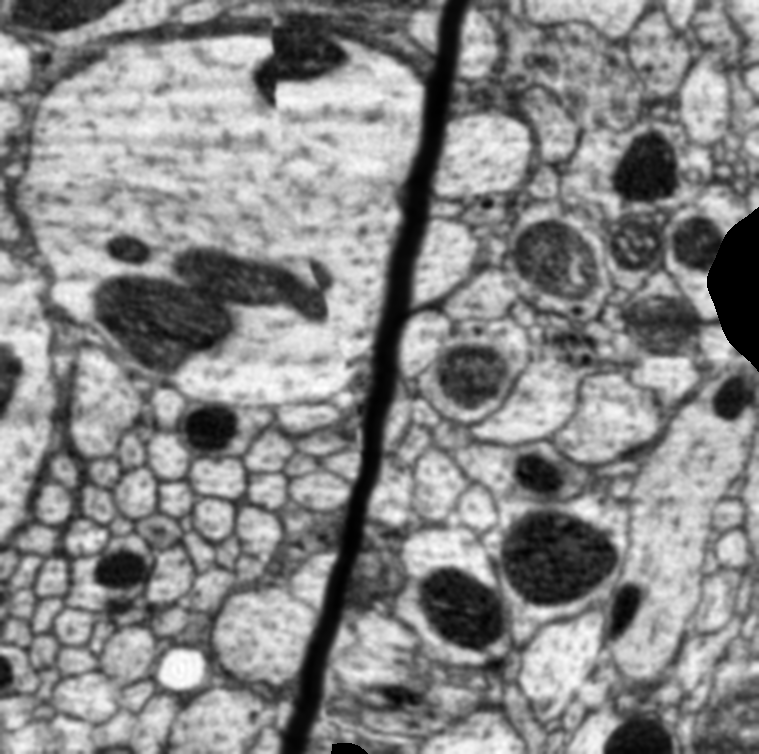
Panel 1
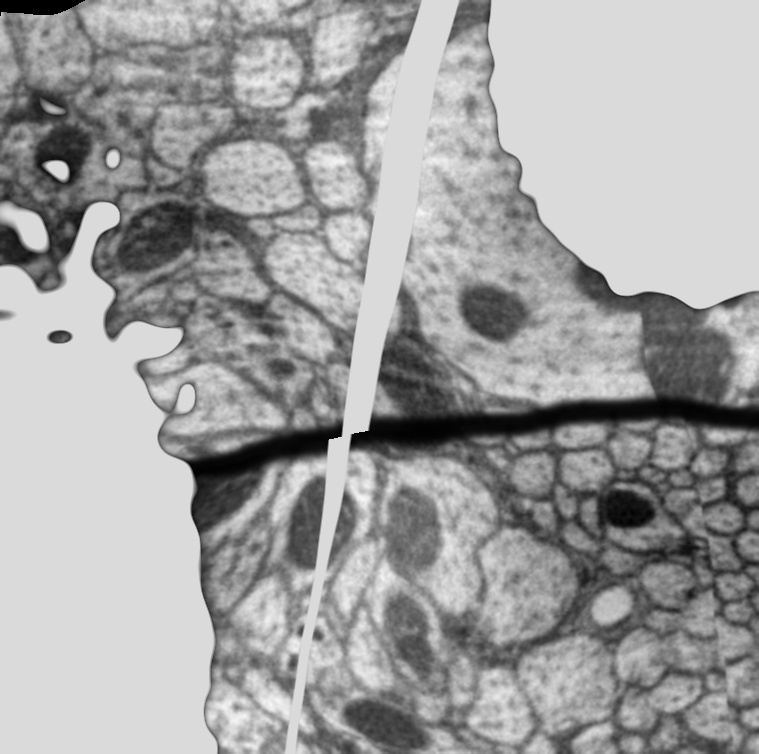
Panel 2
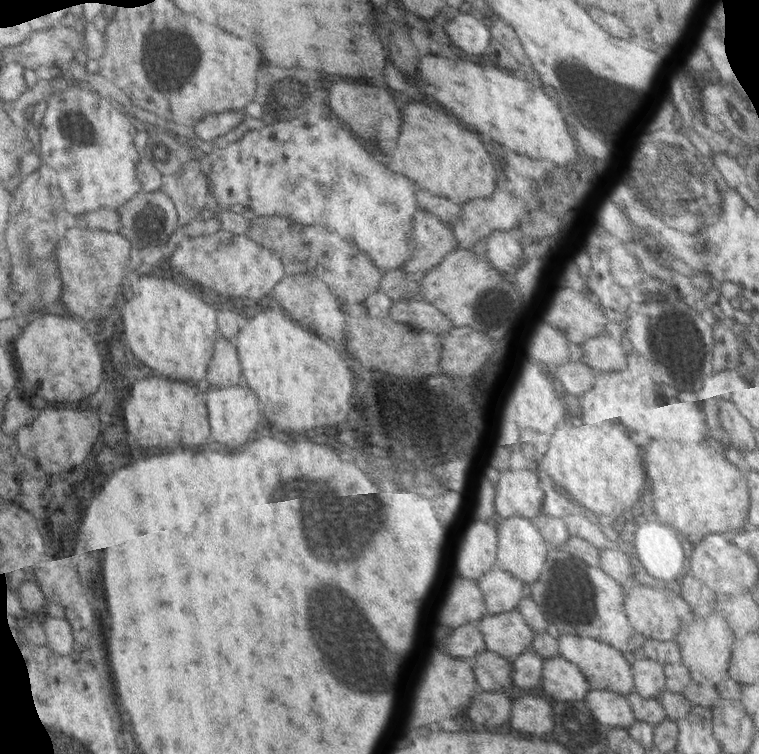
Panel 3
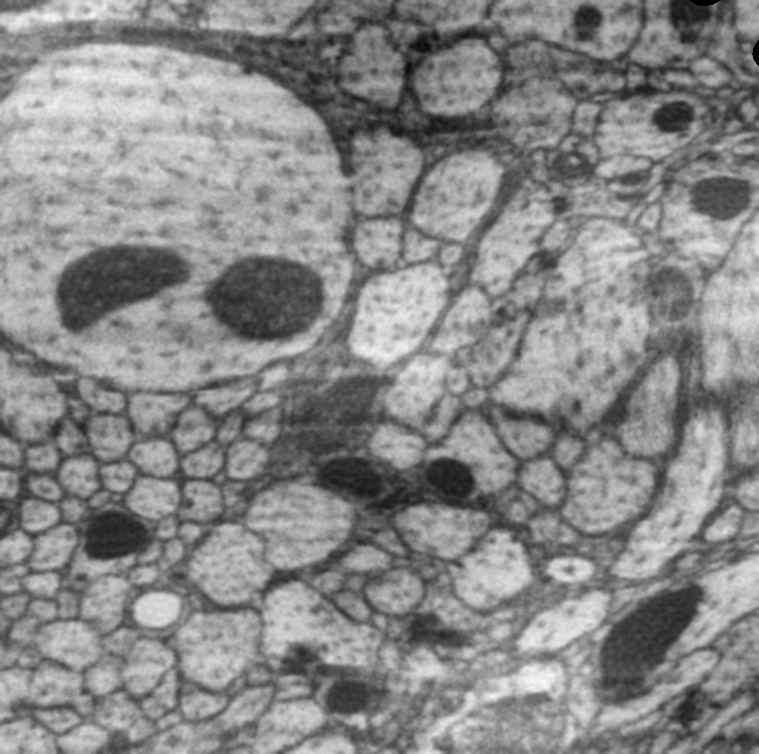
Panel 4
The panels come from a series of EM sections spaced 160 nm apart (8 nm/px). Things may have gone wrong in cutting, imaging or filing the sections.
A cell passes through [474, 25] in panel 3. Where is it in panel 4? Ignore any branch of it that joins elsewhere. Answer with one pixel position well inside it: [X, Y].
[726, 525]

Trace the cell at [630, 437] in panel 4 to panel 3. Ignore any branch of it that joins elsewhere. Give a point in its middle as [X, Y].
[370, 110]

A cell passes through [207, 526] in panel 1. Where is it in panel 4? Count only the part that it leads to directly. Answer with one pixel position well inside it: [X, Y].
[154, 499]

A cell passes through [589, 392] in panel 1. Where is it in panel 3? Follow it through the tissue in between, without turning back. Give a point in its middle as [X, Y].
[445, 157]

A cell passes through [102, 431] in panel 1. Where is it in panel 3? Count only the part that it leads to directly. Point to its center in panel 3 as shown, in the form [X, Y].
[429, 687]

